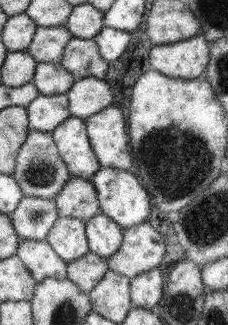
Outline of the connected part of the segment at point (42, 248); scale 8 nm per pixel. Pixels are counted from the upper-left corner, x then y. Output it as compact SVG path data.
M20 238L16 256L36 283L46 277L49 279L66 277L66 262L51 249L51 246L44 239L37 241Z

